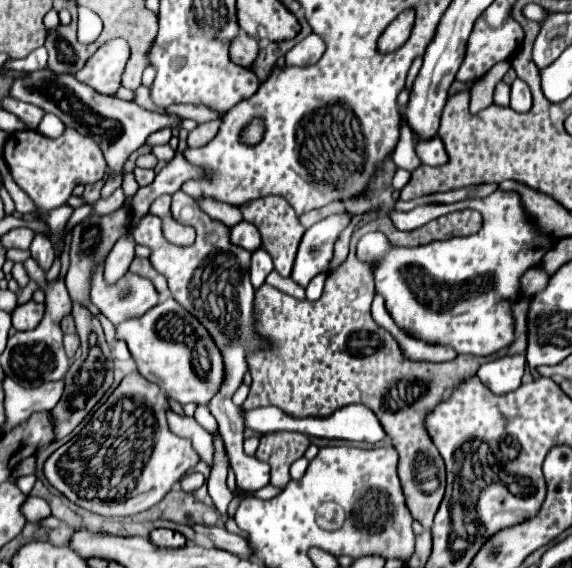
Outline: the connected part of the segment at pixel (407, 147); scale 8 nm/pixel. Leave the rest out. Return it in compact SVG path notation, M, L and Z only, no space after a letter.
M402 112L402 118L400 118L400 140L398 140L398 146L394 150L394 156L392 156L394 164L398 168L404 168L408 172L412 172L414 168L420 166L420 160L414 152L414 142L412 142L412 130L406 122L406 116Z

